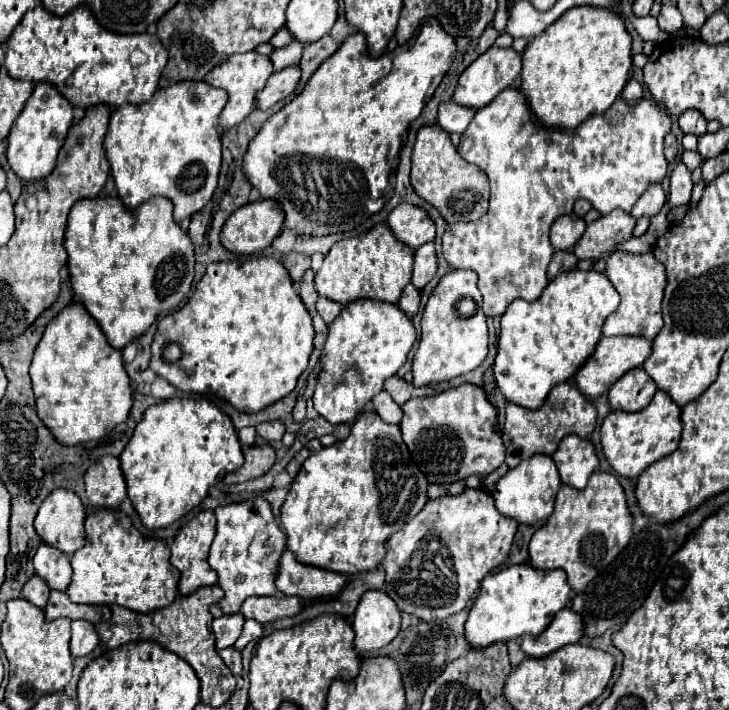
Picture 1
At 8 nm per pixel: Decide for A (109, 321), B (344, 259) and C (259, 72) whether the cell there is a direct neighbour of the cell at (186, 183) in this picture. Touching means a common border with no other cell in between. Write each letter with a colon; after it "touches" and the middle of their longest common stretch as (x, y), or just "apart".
A: touches (150, 199)
B: apart
C: touches (226, 101)

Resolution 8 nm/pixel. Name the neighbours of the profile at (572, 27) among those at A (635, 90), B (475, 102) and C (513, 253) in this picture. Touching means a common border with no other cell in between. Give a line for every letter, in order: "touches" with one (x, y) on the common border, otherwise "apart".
A: touches (624, 86)
B: touches (520, 69)
C: touches (554, 127)

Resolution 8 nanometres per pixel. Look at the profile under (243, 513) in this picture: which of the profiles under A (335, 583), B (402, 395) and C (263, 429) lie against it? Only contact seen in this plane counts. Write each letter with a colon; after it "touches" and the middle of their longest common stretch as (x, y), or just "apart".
A: touches (277, 574)
B: apart
C: apart

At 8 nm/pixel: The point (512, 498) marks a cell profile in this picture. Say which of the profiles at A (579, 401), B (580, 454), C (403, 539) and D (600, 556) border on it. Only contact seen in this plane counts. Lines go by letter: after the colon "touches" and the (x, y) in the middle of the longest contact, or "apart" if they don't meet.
A: touches (530, 457)
B: touches (557, 469)
C: touches (499, 512)
D: touches (547, 518)

